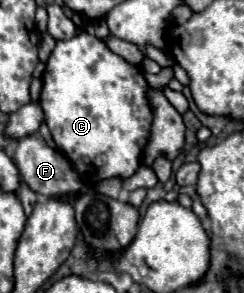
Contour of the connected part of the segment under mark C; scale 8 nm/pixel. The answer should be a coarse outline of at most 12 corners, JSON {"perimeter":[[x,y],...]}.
{"perimeter":[[82,30],[40,106],[84,184],[128,178],[152,108],[136,66]]}

